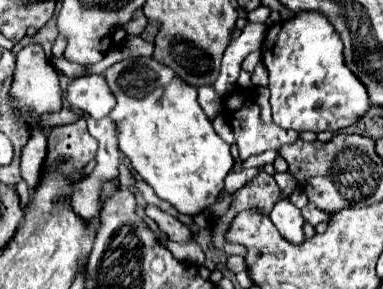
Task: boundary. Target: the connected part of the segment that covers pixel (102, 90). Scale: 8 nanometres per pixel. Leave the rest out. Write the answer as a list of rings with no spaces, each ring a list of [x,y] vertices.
[[[97,74],[71,78],[71,82],[67,84],[65,102],[73,110],[83,110],[91,114],[91,118],[95,120],[105,118],[115,104],[105,78]]]

